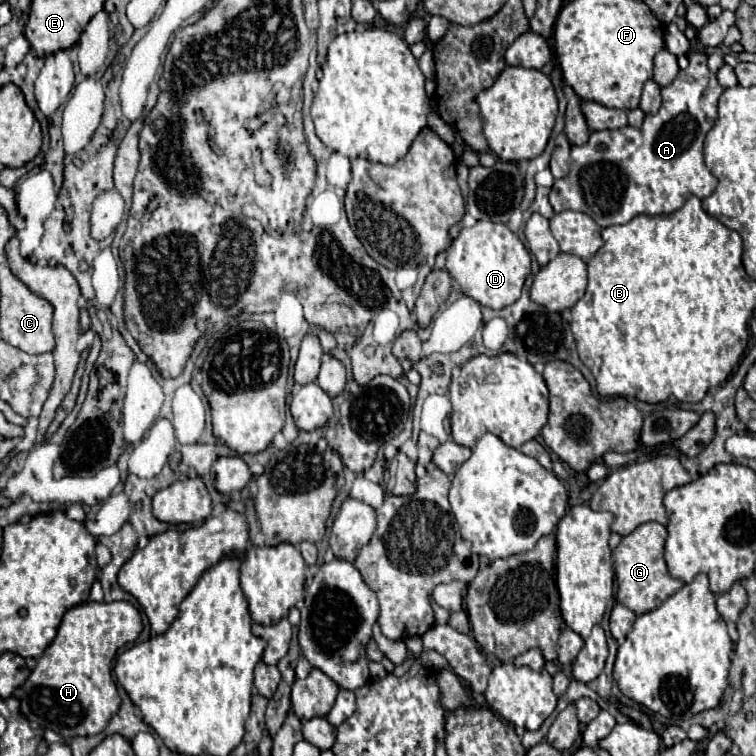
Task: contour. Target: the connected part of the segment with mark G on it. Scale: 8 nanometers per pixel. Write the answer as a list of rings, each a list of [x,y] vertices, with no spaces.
[[[643,523],[633,533],[625,535],[619,547],[611,555],[617,579],[617,601],[627,609],[631,609],[635,615],[653,611],[667,597],[671,597],[675,591],[683,587],[683,583],[679,579],[673,579],[667,571],[663,559],[665,539],[667,539],[667,529],[661,523]]]

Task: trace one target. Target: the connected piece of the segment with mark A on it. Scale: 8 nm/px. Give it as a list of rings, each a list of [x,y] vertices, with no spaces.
[[[691,53],[689,55],[689,67],[685,71],[679,71],[679,75],[675,77],[675,81],[667,87],[661,89],[661,97],[663,97],[663,103],[661,103],[661,109],[655,113],[655,115],[647,115],[643,125],[641,127],[623,127],[623,129],[615,129],[615,131],[593,131],[587,145],[581,145],[581,147],[571,147],[571,171],[567,177],[563,179],[555,179],[553,183],[553,189],[551,189],[551,195],[549,195],[549,201],[553,205],[553,209],[559,213],[559,211],[581,211],[581,213],[587,213],[599,227],[609,227],[609,225],[623,225],[627,221],[631,221],[633,217],[637,215],[667,215],[667,213],[673,213],[677,209],[683,207],[683,203],[689,199],[689,197],[699,197],[699,199],[705,199],[709,197],[713,191],[715,191],[715,177],[711,175],[711,171],[705,167],[705,161],[703,161],[703,141],[705,141],[705,135],[707,131],[715,125],[717,121],[717,101],[723,93],[723,87],[717,83],[717,77],[715,73],[709,71],[707,67],[707,55],[705,53]]]

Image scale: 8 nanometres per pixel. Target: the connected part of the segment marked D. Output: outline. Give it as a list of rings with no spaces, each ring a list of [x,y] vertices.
[[[477,221],[471,229],[461,229],[447,249],[447,271],[461,285],[463,293],[485,307],[503,309],[515,303],[531,271],[531,257],[521,239],[503,223]]]

